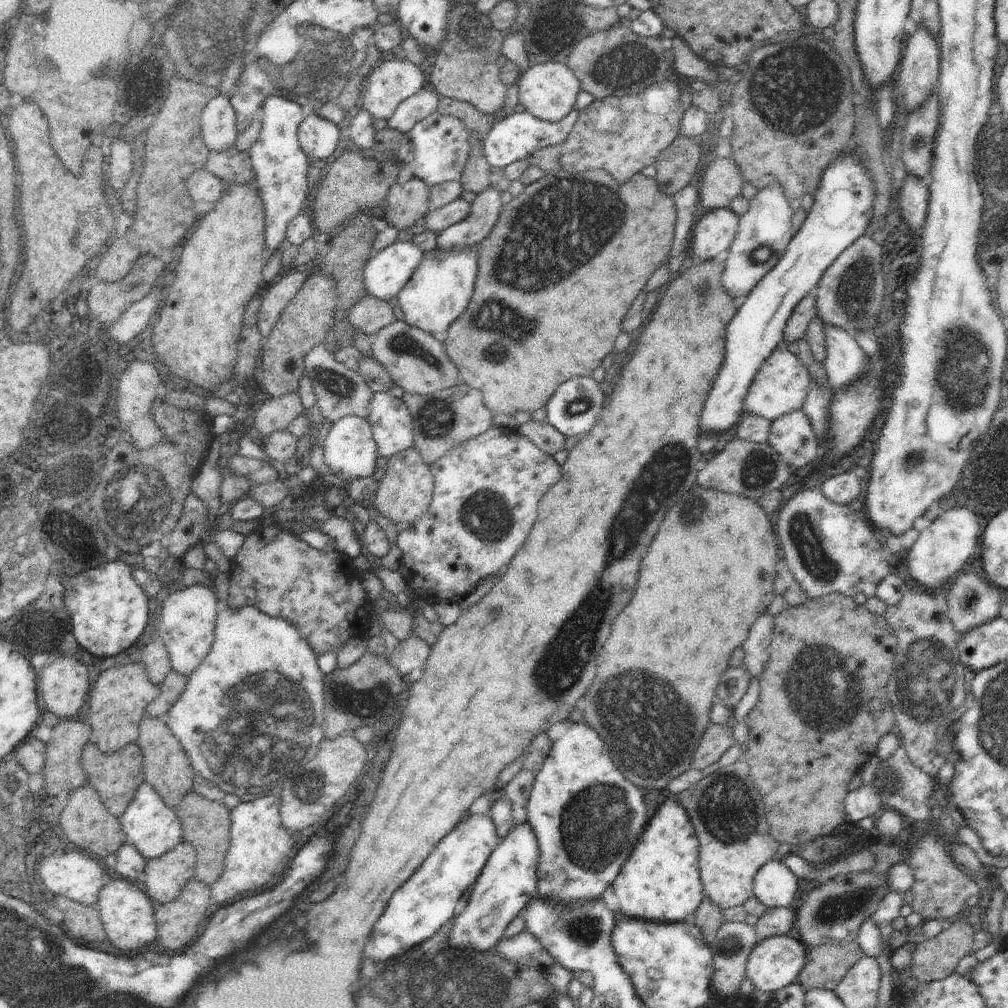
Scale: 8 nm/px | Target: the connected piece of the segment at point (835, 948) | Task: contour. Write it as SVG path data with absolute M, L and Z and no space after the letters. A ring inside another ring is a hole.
M857 940L846 944L814 947L805 956L804 968L795 981L800 983L805 992L810 989L833 991L864 955Z

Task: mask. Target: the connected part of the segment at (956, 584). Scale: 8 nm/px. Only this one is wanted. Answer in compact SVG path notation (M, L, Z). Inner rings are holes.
M964 574L958 580L951 581L947 597L948 612L958 634L963 635L971 628L978 627L999 616L1001 603L998 589L999 587L995 584L988 583L984 575Z

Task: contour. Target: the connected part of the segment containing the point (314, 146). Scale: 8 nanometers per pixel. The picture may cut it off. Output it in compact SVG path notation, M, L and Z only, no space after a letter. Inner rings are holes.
M310 110L297 128L300 148L310 159L316 160L328 158L336 150L338 138L342 134L343 126L334 124Z

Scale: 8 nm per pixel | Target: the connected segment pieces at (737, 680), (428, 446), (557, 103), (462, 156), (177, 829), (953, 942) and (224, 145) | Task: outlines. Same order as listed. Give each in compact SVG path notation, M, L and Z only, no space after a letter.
M728 668L728 670L722 674L720 686L716 688L714 702L723 704L733 712L736 704L738 704L738 702L742 700L742 696L746 694L751 678L751 674L744 668L738 670Z
M454 385L427 395L405 392L403 399L413 418L413 446L418 449L427 465L436 462L451 448L483 435L490 426L495 425L494 414L484 406L483 394L472 387Z
M561 62L538 63L529 66L518 82L518 100L526 111L545 121L561 121L572 109L577 108L581 82L570 67Z
M432 113L402 135L396 156L412 166L414 178L422 179L430 188L434 185L460 181L471 153L472 139L465 124L455 116Z
M145 780L138 787L135 797L119 821L125 834L125 844L134 845L146 860L161 857L184 842L181 820L175 809L164 804L156 789Z
M966 918L956 921L950 928L943 930L930 940L917 944L911 956L909 970L921 983L941 981L955 972L958 963L970 952L974 939L979 936Z
M226 94L218 95L204 107L201 133L210 151L222 152L235 146L237 116Z

